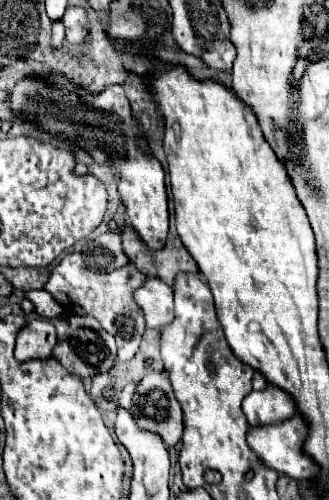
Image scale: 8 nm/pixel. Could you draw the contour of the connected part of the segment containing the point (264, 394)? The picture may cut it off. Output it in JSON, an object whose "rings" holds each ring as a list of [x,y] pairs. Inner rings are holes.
{"rings":[[[269,384],[261,392],[251,392],[243,402],[243,412],[251,428],[265,424],[281,424],[297,414],[297,404],[293,404],[291,394]]]}

